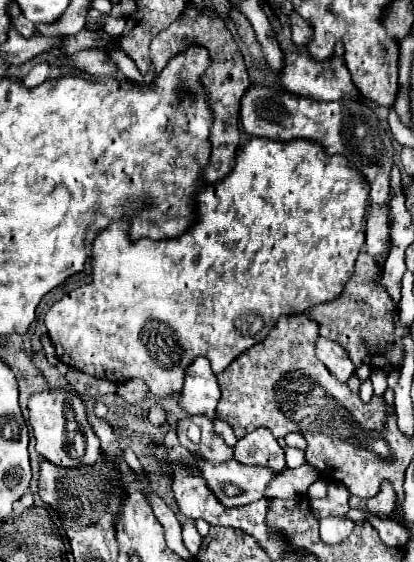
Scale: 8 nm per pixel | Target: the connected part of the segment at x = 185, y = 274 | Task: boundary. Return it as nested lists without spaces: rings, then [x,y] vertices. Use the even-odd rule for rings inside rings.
[[[253,137],[249,143],[245,143],[235,157],[233,171],[221,179],[219,183],[213,183],[199,193],[195,193],[195,209],[197,209],[197,221],[179,237],[163,239],[163,241],[151,241],[151,239],[139,239],[135,243],[129,243],[127,231],[130,229],[131,217],[143,209],[143,203],[136,201],[129,204],[127,215],[119,221],[111,223],[95,239],[93,243],[93,281],[85,287],[69,291],[63,299],[59,299],[45,315],[45,327],[49,331],[49,337],[57,349],[57,357],[61,363],[79,369],[87,375],[101,377],[113,383],[123,383],[131,377],[139,377],[147,383],[149,391],[157,397],[167,397],[171,393],[179,393],[185,377],[187,365],[199,355],[207,357],[211,361],[211,369],[215,373],[221,373],[229,367],[229,363],[241,355],[245,349],[253,347],[255,343],[261,343],[275,321],[281,315],[287,313],[303,313],[311,305],[327,303],[345,289],[345,283],[349,281],[353,273],[353,263],[361,251],[361,245],[365,243],[365,213],[369,205],[369,185],[367,179],[349,165],[347,157],[343,155],[327,155],[325,149],[309,139],[293,139],[293,141],[273,141],[273,139],[259,139]]]

